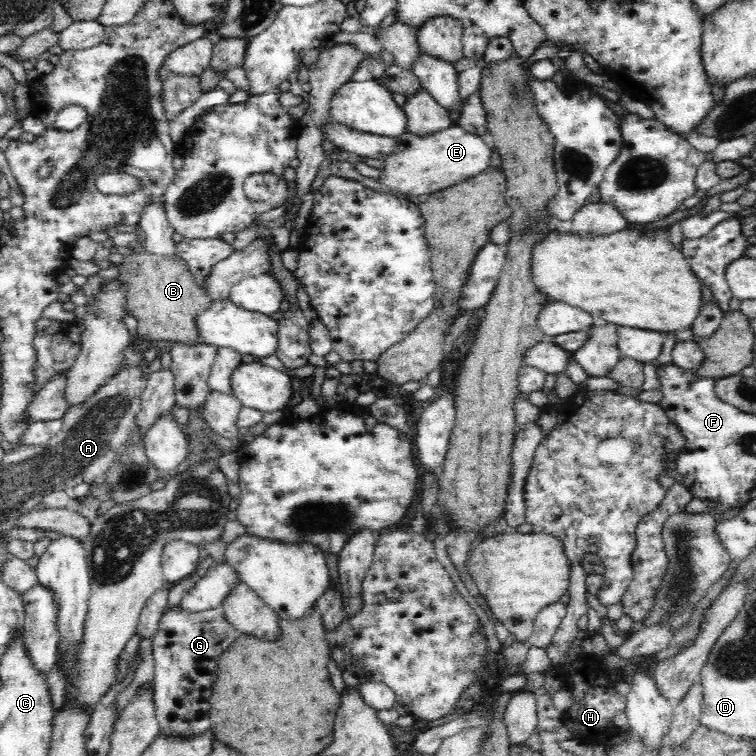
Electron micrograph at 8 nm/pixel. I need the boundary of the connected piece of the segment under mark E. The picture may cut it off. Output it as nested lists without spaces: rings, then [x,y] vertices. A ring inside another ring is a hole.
[[[452,124],[438,132],[424,136],[412,134],[407,130],[395,138],[395,149],[384,160],[384,169],[379,178],[386,190],[392,190],[396,196],[418,196],[442,191],[444,188],[462,183],[471,176],[479,175],[489,167],[494,147],[490,148],[476,133],[468,132],[460,125]]]

